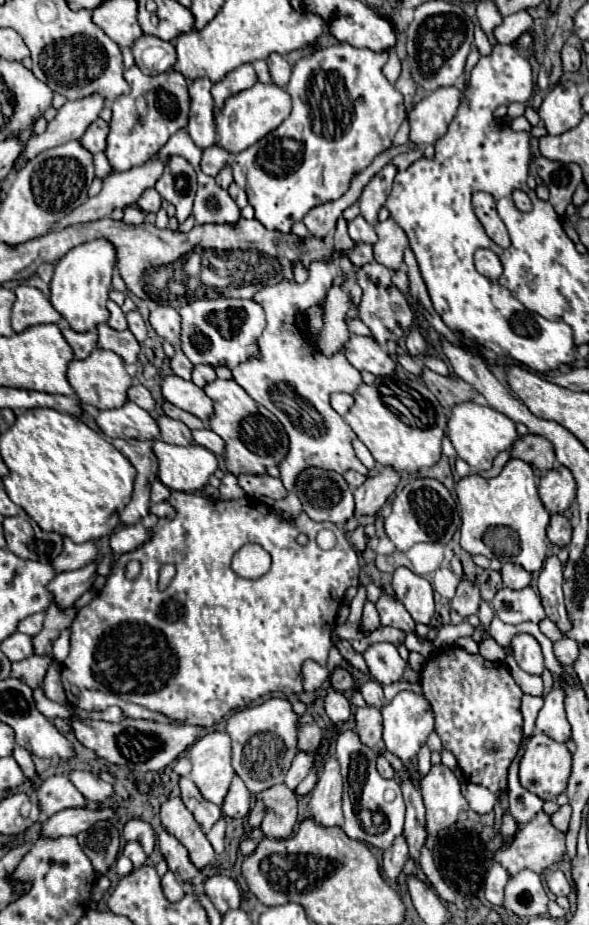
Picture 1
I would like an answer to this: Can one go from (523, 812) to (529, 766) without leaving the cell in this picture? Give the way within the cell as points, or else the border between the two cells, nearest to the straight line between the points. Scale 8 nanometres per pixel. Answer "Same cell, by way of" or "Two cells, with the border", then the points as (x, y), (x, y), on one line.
Two cells, with the border (531, 738), (526, 752), (520, 761), (518, 779), (524, 789), (535, 793), (545, 802)

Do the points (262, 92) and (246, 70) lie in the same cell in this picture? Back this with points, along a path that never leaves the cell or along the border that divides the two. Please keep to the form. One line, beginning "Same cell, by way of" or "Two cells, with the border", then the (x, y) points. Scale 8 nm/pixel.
Two cells, with the border (216, 109), (222, 108), (224, 101), (228, 97), (234, 96), (236, 93), (241, 93), (242, 91), (244, 91), (244, 89), (249, 89), (258, 82)

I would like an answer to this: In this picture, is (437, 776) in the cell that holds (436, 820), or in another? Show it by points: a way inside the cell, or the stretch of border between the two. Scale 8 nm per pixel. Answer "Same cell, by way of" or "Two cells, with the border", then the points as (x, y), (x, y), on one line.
Same cell, by way of (437, 814)

